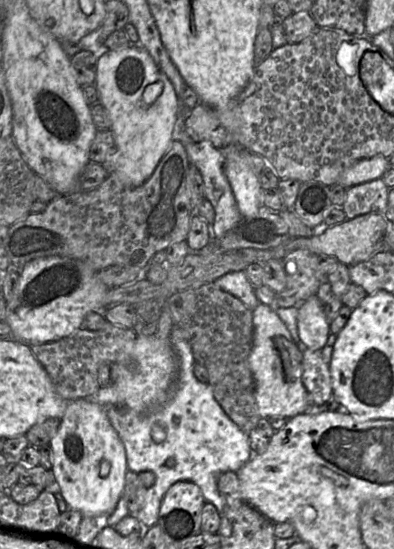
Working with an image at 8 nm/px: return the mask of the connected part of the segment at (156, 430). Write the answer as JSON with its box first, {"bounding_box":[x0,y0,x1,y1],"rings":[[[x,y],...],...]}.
{"bounding_box":[107,325,253,528],"rings":[[[173,325],[169,341],[177,356],[178,370],[168,400],[145,414],[138,414],[120,404],[107,410],[109,421],[123,443],[128,469],[137,474],[151,471],[155,475],[155,482],[147,489],[142,507],[136,514],[129,514],[133,515],[145,528],[157,524],[162,499],[167,490],[178,481],[191,481],[198,485],[205,501],[212,503],[221,514],[226,505],[217,487],[219,475],[227,471],[237,473],[253,455],[249,435],[241,431],[227,416],[215,400],[210,385],[203,384],[196,379],[193,373],[195,360],[191,347],[184,337],[184,331]]]}

